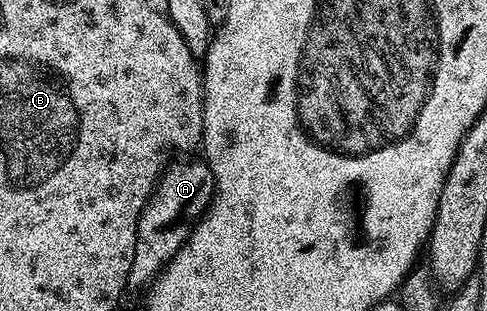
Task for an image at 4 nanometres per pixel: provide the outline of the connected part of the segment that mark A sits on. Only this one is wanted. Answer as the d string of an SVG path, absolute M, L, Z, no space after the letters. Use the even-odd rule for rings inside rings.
M172 161L155 183L155 193L151 195L137 220L137 244L133 244L133 264L127 277L128 287L132 291L134 289L142 291L154 282L155 277L169 264L169 260L173 260L175 253L187 243L187 235L190 234L192 225L203 217L207 207L211 205L211 200L215 196L213 172L207 168L206 161L198 161Z

